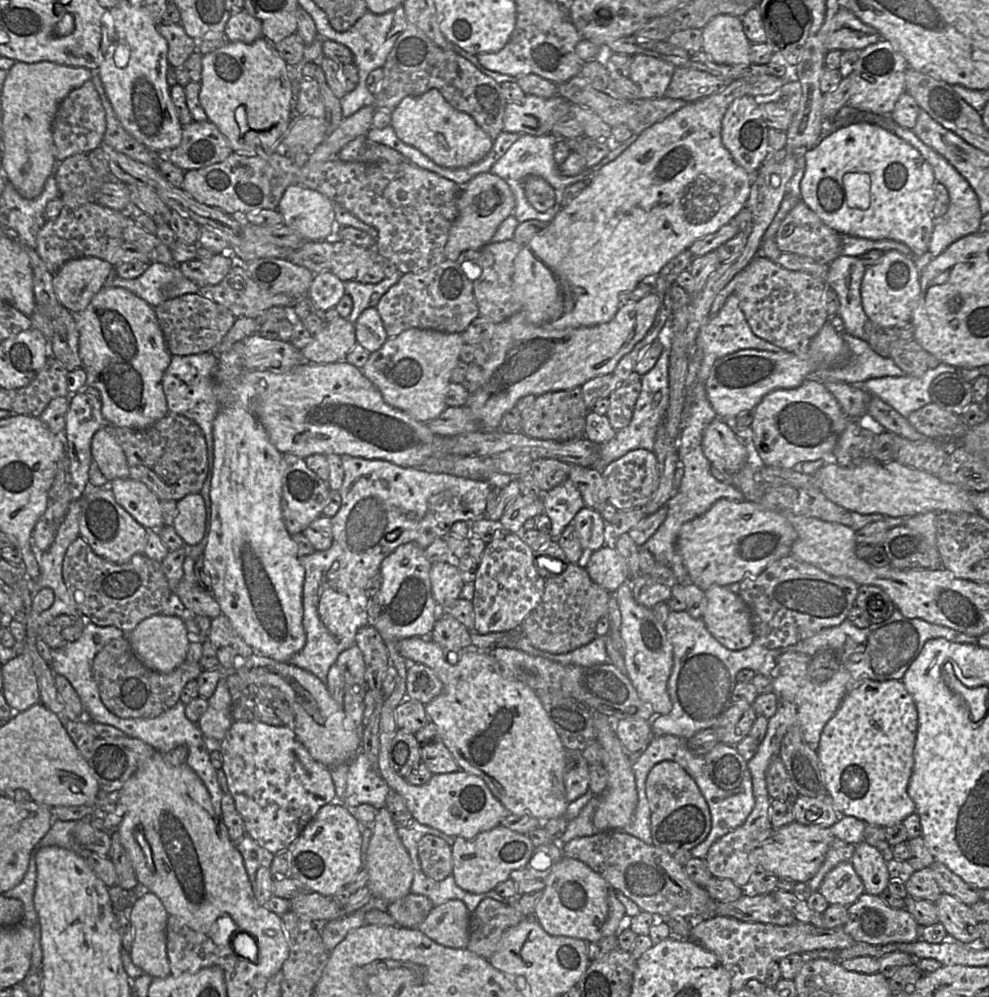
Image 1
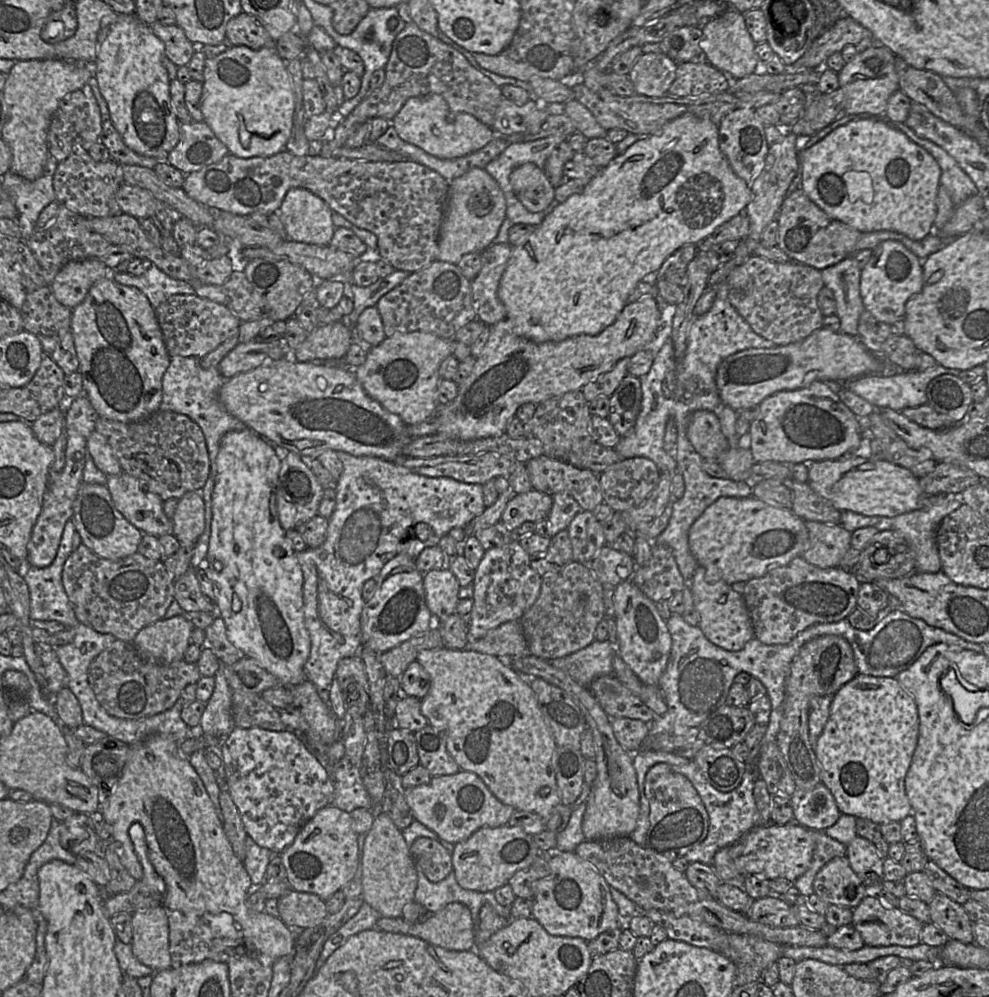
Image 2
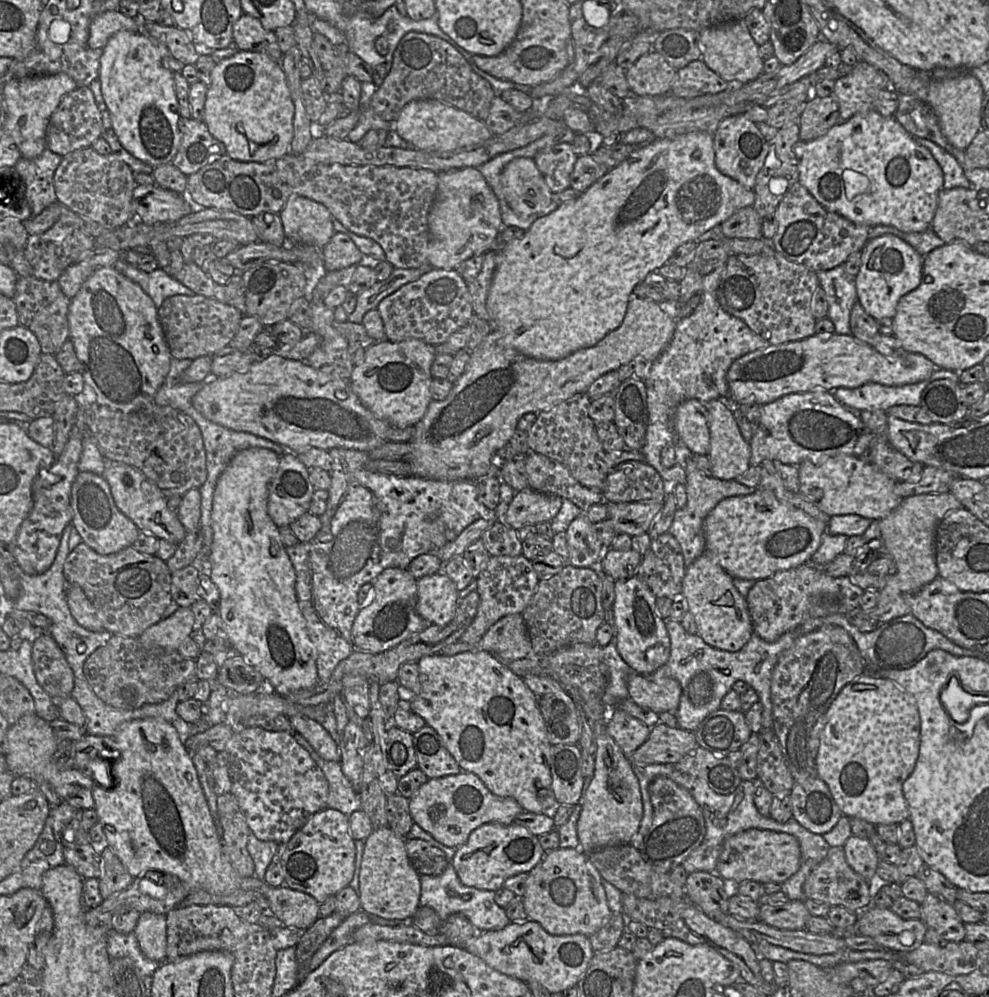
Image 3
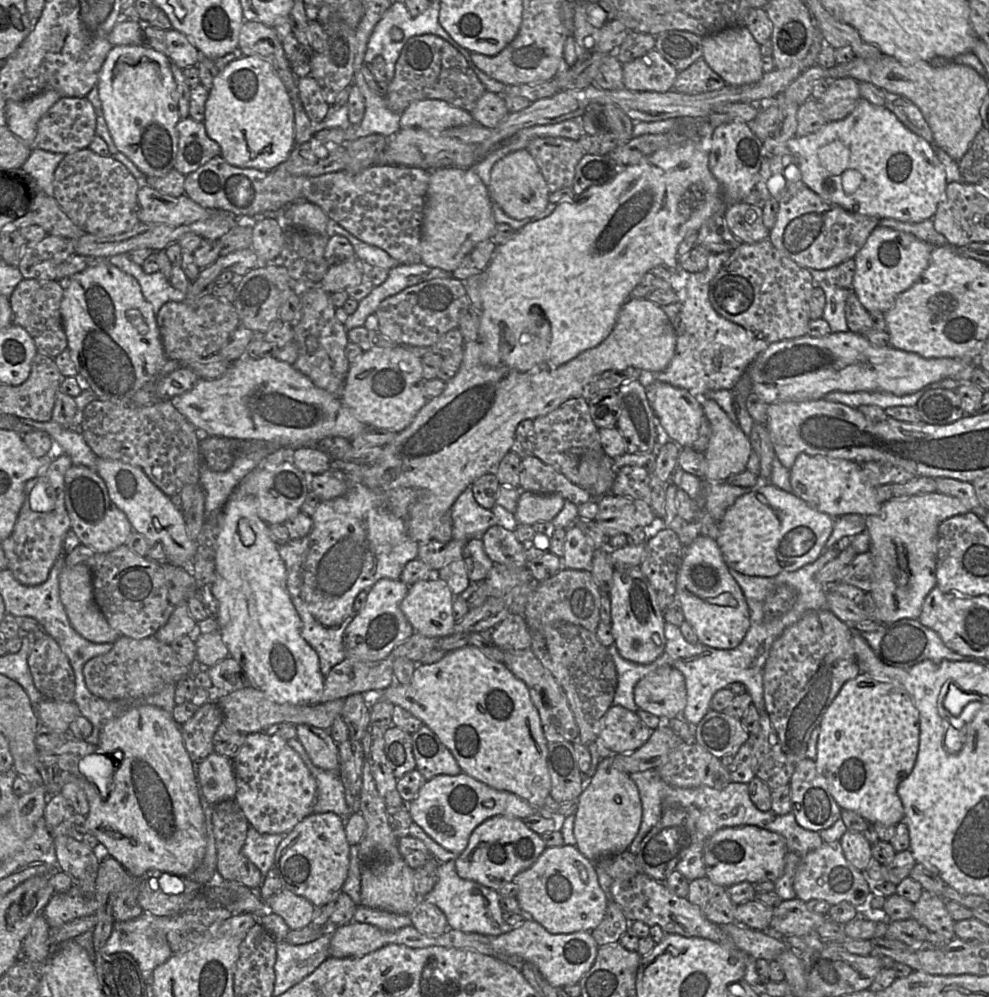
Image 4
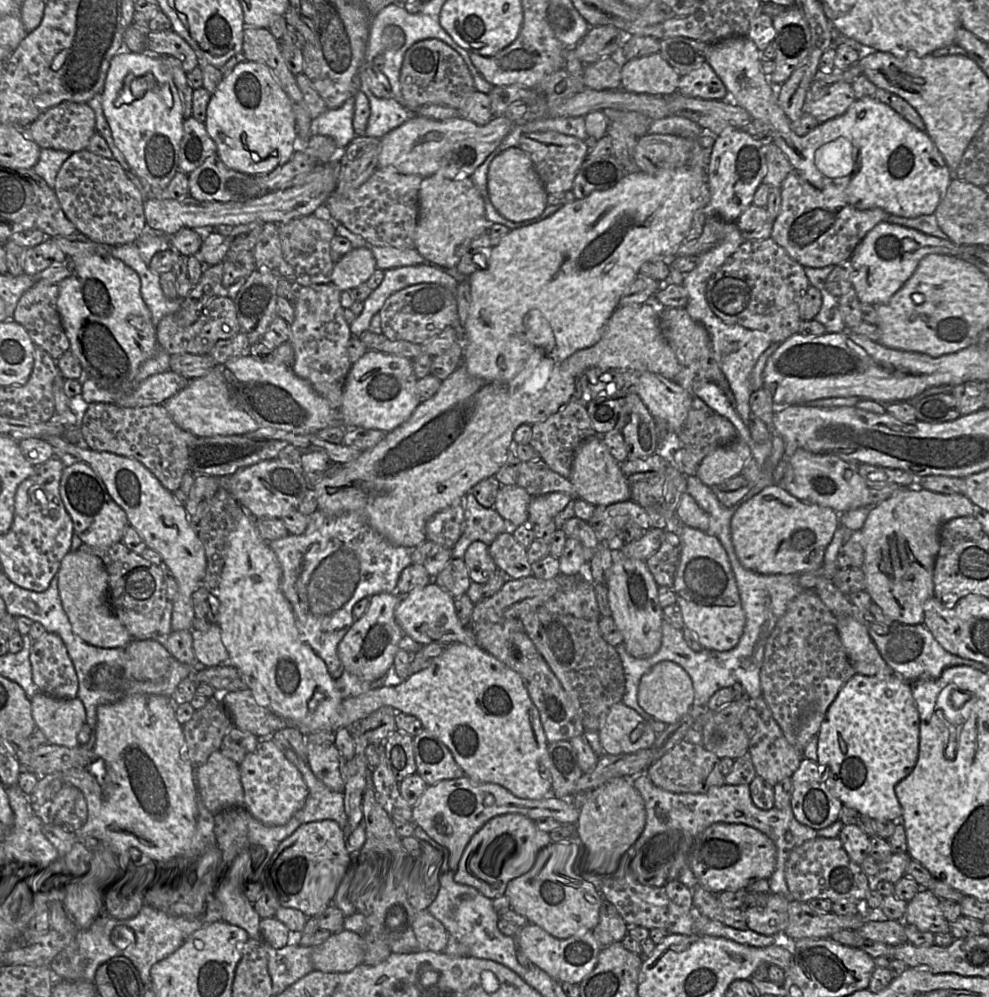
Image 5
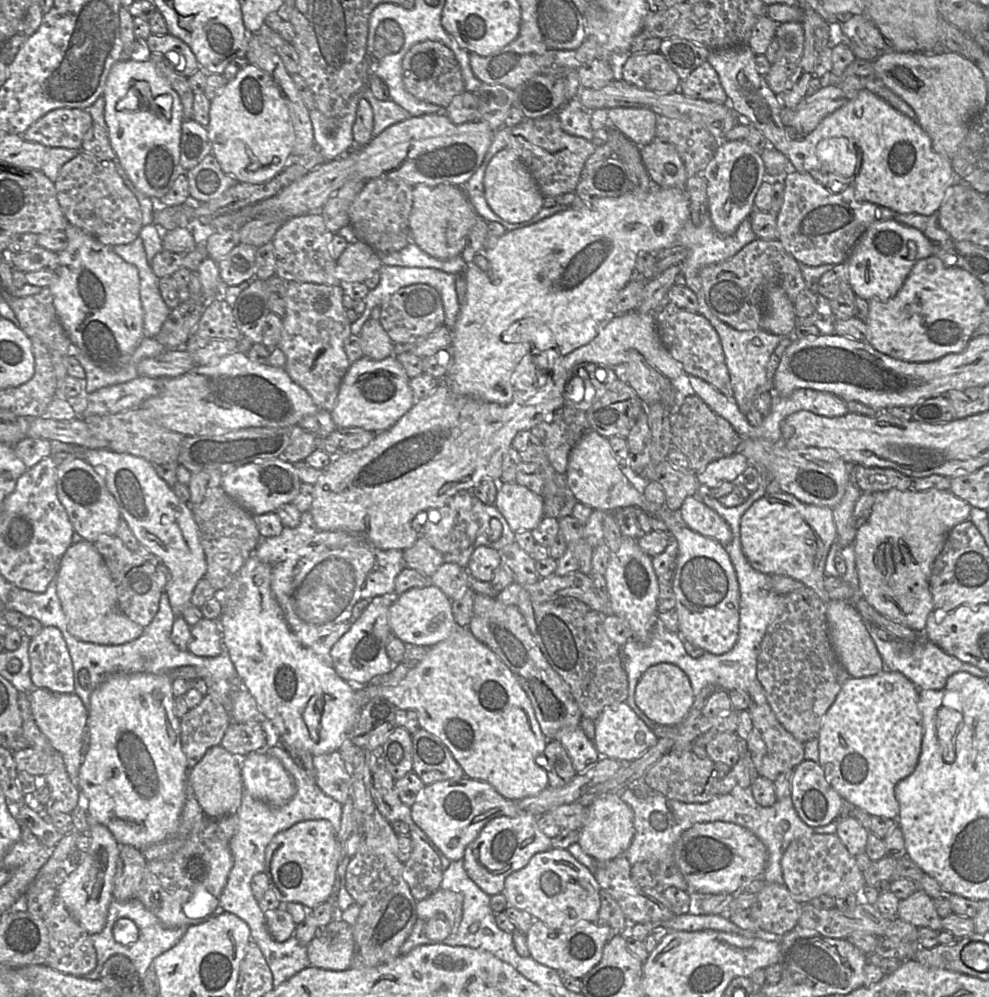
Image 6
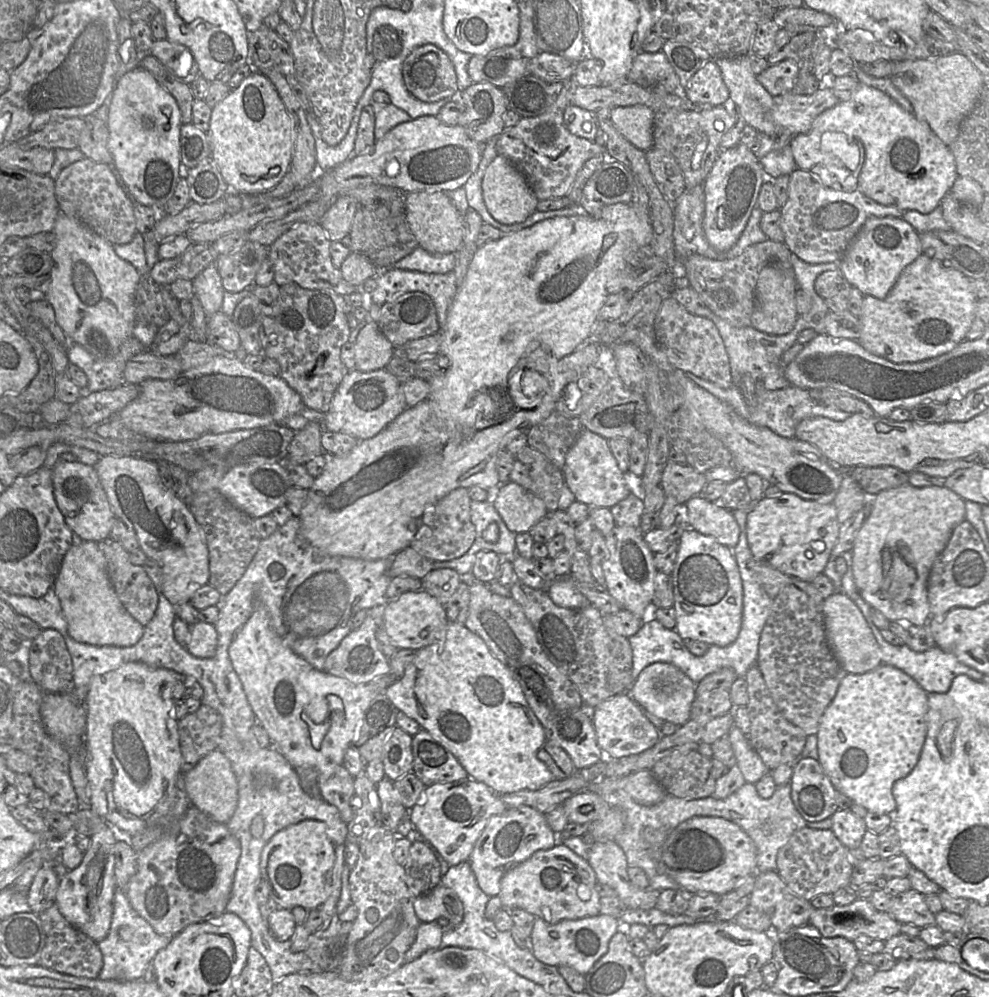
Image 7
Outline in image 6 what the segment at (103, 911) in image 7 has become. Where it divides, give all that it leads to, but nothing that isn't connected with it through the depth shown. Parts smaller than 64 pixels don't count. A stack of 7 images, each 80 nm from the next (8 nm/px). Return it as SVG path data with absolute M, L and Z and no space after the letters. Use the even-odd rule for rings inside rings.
M88 816L90 847L83 858L64 881L57 881L57 895L64 901L70 914L90 934L101 932L106 924L108 908L113 900L114 879L120 845L108 827L95 822Z

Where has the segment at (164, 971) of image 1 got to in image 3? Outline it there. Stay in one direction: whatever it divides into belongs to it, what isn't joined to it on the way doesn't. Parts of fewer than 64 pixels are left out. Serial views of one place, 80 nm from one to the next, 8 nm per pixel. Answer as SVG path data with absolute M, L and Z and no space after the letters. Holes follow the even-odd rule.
M152 912L140 914L135 926L141 952L150 960L160 963L167 961L167 926L166 916Z

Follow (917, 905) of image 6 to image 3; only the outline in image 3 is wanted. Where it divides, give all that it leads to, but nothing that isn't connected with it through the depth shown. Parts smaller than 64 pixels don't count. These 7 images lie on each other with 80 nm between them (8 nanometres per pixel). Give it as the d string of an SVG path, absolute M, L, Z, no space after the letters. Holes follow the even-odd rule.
M928 892L921 904L921 918L927 927L933 928L947 942L961 942L965 939L965 923L954 906L938 895Z

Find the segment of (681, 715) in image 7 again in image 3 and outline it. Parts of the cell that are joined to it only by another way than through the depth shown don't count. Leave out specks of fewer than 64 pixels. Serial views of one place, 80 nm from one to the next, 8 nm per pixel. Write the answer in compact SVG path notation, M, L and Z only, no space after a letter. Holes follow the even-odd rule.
M633 674L628 676L629 698L638 706L659 714L675 714L682 693L679 682L673 678L661 678L659 681L648 680L645 676Z

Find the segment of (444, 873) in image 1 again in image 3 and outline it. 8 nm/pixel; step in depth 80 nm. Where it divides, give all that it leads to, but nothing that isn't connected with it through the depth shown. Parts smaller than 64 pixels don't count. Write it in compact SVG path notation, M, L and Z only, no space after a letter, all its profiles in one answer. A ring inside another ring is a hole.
M405 838L407 855L419 875L438 876L450 860L439 848L419 838Z

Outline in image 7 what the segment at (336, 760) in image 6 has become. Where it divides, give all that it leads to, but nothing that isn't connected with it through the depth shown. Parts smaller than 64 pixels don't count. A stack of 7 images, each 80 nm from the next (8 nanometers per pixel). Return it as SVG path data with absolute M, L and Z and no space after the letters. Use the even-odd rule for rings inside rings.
M339 765L326 781L318 774L318 786L322 798L336 806L342 820L348 824L354 815L350 805L350 799L354 795L354 777L343 765Z

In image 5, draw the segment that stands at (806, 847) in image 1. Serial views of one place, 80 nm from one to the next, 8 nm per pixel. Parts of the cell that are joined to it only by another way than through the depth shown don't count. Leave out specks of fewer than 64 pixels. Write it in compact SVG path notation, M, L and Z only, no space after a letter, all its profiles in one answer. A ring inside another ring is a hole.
M714 823L688 843L686 858L698 884L719 894L745 889L760 879L769 879L776 865L774 842L761 831L745 824Z

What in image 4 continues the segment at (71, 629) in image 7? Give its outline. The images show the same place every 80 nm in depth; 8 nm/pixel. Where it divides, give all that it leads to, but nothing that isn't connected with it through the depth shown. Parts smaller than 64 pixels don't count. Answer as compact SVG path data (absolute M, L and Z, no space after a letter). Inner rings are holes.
M86 565L64 566L59 575L59 596L71 626L86 640L93 643L114 643L120 636L109 626L94 600L92 575Z

